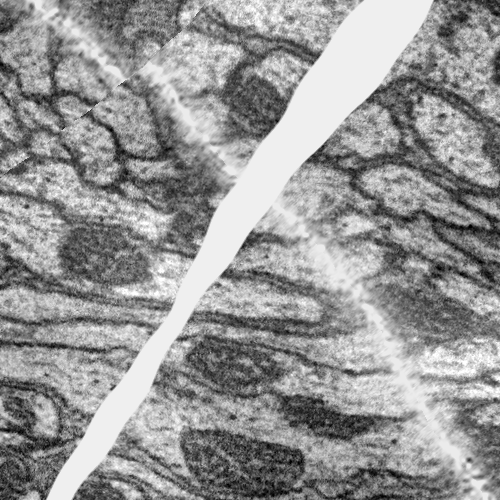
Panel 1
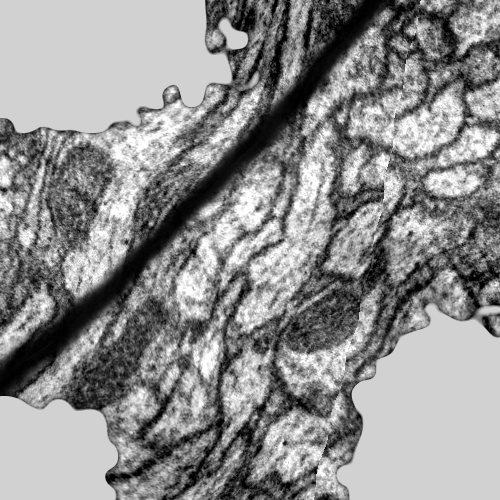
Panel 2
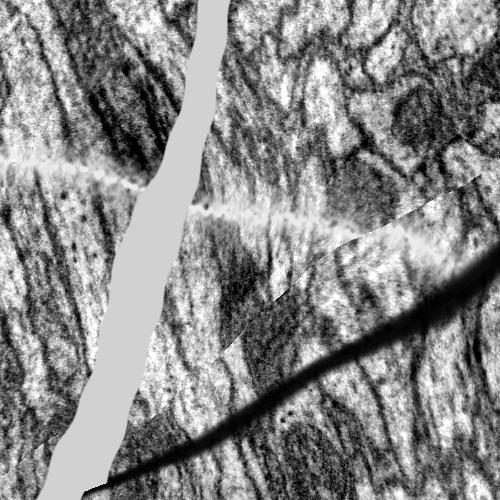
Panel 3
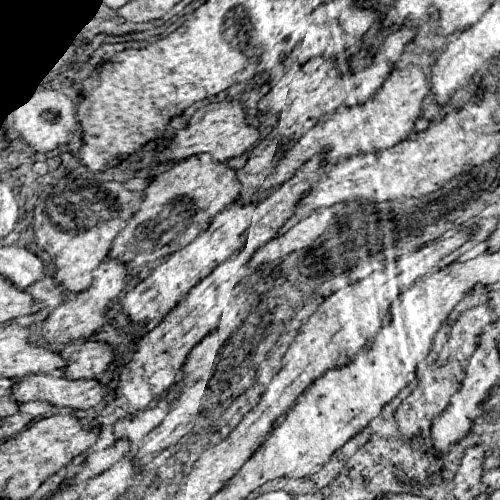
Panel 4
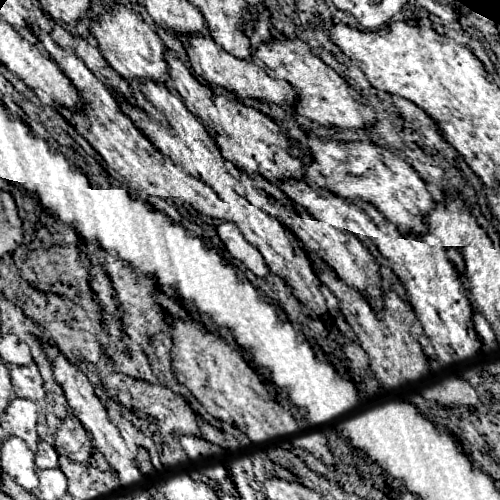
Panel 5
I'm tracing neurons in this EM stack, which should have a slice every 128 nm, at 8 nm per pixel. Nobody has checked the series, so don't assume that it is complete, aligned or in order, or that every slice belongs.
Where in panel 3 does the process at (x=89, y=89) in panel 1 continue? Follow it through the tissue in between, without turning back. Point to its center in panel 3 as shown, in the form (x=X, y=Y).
(x=374, y=10)

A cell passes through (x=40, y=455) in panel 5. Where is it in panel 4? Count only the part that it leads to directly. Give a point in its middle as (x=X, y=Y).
(x=467, y=486)

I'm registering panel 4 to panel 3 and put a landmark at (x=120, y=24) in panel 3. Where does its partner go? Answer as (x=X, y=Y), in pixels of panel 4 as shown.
(x=151, y=464)

